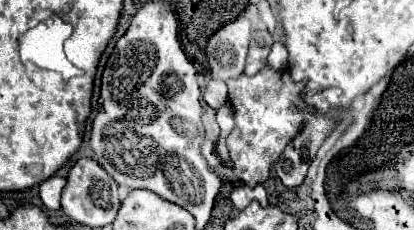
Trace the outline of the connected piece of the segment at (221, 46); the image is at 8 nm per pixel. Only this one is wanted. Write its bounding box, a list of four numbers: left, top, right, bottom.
[205,16,251,80]

